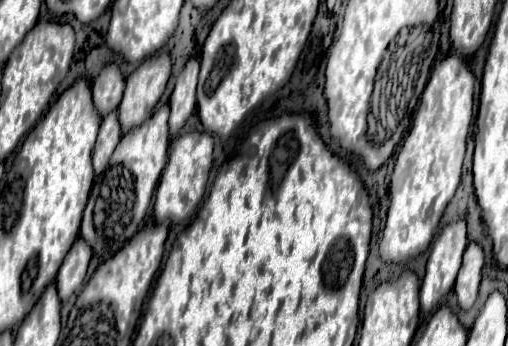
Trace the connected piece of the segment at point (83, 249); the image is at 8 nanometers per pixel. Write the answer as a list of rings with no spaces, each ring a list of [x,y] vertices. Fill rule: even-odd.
[[[79,238],[73,244],[71,252],[67,254],[67,258],[57,274],[57,290],[59,290],[61,300],[71,298],[81,288],[81,284],[87,276],[91,256],[93,256],[93,250],[89,248],[89,244],[85,244],[85,240]]]

